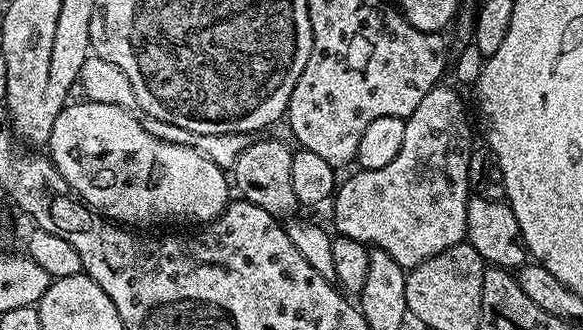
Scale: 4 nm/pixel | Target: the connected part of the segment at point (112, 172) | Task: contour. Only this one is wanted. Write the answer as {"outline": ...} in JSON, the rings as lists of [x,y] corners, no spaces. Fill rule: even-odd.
{"outline":[[[84,100],[82,104],[83,105],[74,105],[74,103],[68,103],[64,105],[61,115],[57,115],[57,119],[53,123],[53,131],[51,132],[49,142],[49,156],[52,163],[55,165],[56,171],[66,179],[68,190],[70,190],[74,196],[80,198],[83,204],[91,206],[95,212],[103,214],[104,217],[123,227],[136,227],[135,225],[163,225],[166,221],[176,221],[179,225],[185,224],[186,221],[203,221],[199,223],[210,223],[215,221],[226,211],[229,204],[229,196],[227,197],[229,177],[221,167],[217,167],[217,163],[213,163],[211,157],[201,155],[201,151],[197,151],[193,147],[185,147],[177,143],[165,143],[161,139],[149,135],[149,131],[145,131],[145,127],[139,122],[138,116],[136,116],[132,110],[122,109],[121,106],[114,105],[113,103],[97,103],[96,101]]]}

